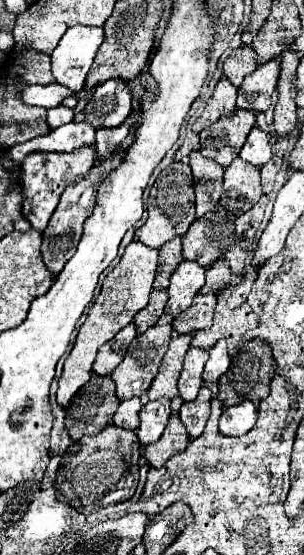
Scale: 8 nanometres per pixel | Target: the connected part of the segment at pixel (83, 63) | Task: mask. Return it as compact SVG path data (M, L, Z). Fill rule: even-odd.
M75 25L67 29L51 53L51 73L55 81L71 91L81 91L101 43L101 27Z

